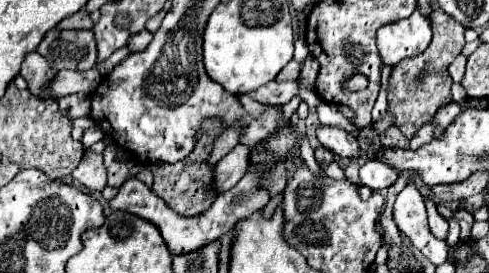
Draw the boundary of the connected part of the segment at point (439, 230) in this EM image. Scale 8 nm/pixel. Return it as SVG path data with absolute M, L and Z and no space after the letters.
M424 198L428 214L428 223L432 234L445 241L448 234L448 223L437 211L436 204L430 198Z

